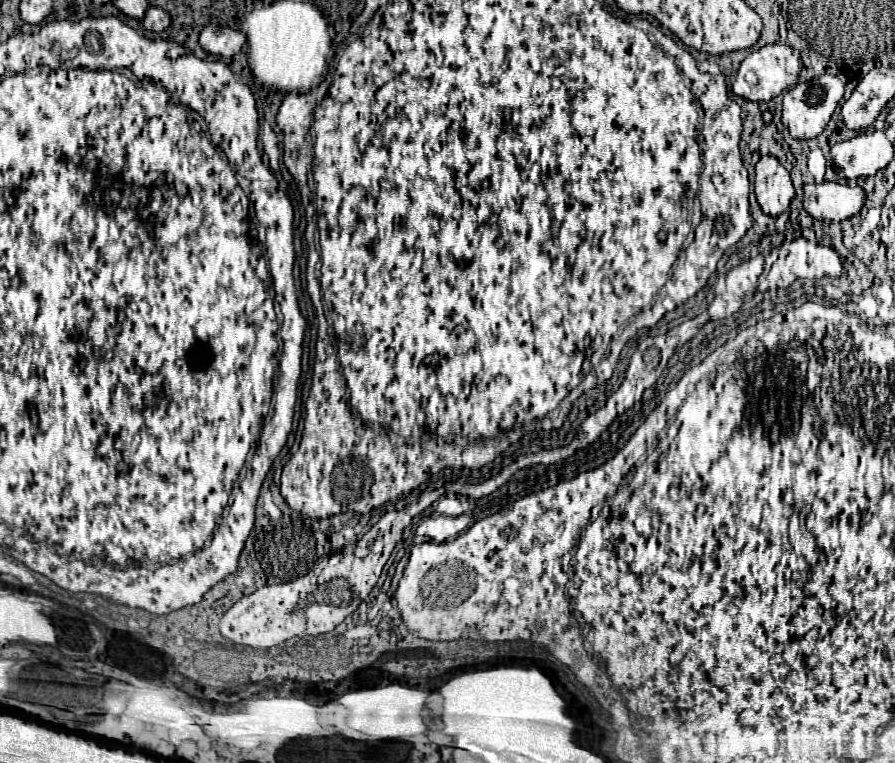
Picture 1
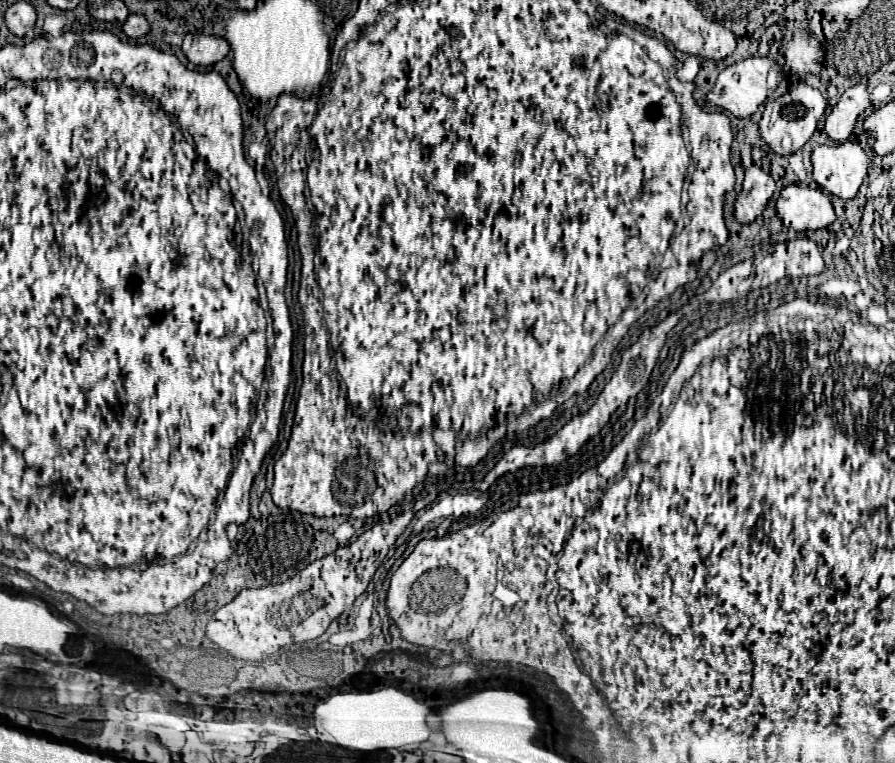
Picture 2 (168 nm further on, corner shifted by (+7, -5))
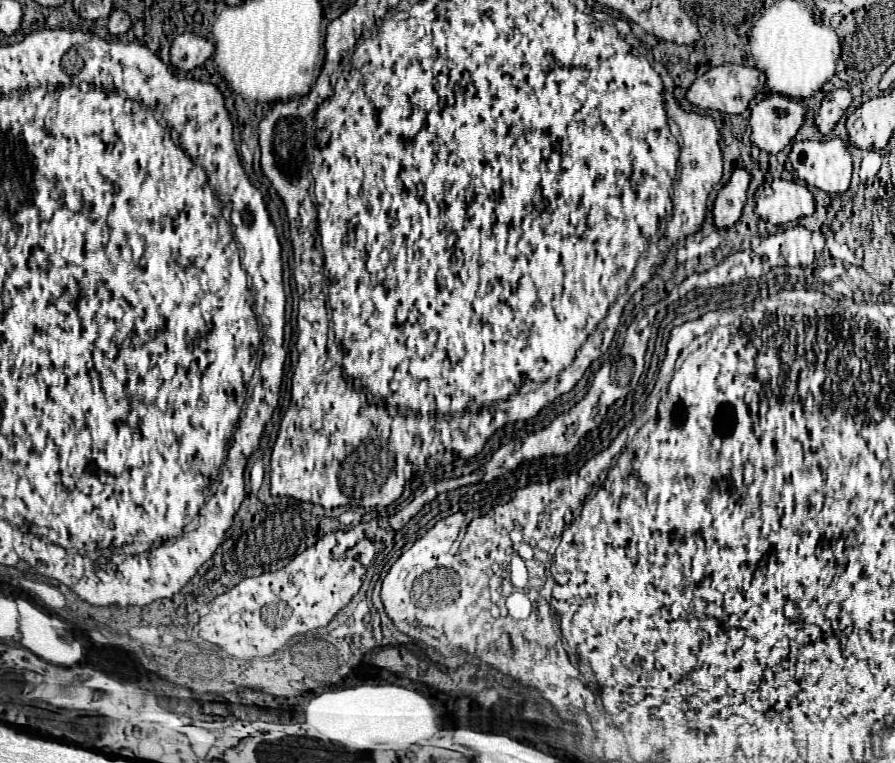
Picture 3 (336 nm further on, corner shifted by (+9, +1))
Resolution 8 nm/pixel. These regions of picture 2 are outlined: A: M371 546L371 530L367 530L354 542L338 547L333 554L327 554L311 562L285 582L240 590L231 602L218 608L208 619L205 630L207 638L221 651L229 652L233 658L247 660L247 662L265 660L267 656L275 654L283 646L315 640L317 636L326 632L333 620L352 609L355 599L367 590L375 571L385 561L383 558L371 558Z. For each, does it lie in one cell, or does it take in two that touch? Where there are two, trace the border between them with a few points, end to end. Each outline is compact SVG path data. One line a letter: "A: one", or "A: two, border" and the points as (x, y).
A: one

